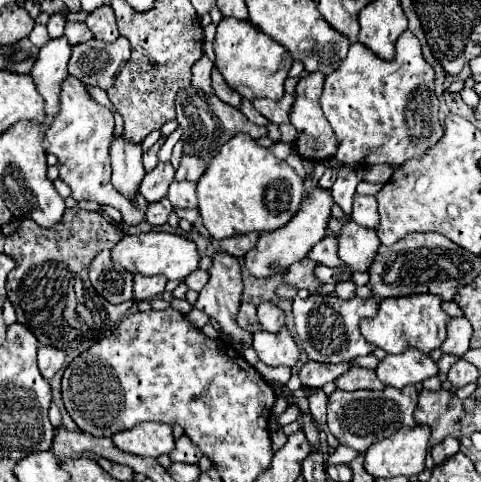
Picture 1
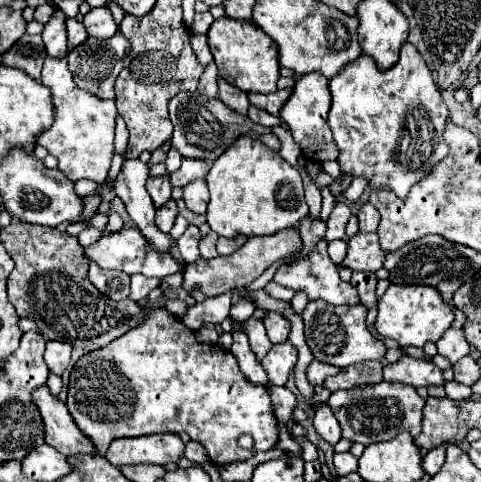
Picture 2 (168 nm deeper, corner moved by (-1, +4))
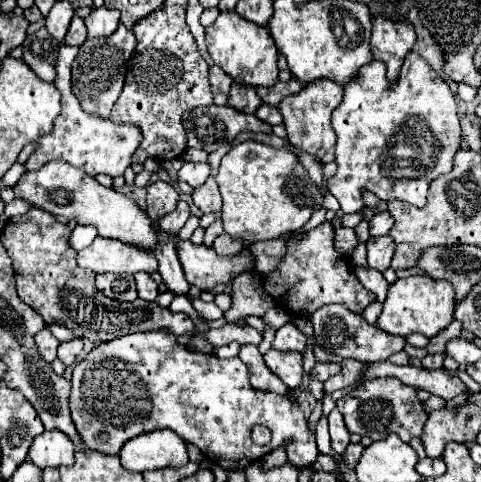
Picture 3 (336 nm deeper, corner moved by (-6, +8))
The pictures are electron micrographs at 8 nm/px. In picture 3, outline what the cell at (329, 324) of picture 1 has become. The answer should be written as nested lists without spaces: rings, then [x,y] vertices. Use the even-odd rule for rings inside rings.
[[[342,304],[322,306],[312,314],[310,320],[314,324],[316,344],[324,352],[340,356],[340,358],[354,358],[354,360],[360,360],[360,362],[366,362],[366,364],[368,362],[380,362],[380,360],[386,360],[388,356],[400,352],[406,344],[406,340],[402,336],[390,336],[390,334],[382,332],[378,326],[368,324],[362,314],[356,314]]]

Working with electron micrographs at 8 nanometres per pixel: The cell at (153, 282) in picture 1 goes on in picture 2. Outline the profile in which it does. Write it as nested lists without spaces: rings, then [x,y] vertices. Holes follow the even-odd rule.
[[[133,274],[131,276],[131,294],[129,298],[135,300],[135,302],[141,302],[147,298],[147,294],[159,286],[159,280],[149,280],[147,276],[141,276],[141,274]]]

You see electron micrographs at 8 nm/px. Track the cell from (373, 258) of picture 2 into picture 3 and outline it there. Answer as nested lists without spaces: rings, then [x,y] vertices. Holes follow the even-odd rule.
[[[378,236],[378,238],[370,238],[366,242],[368,248],[368,266],[384,272],[386,268],[390,268],[390,260],[394,254],[394,242],[390,236]]]

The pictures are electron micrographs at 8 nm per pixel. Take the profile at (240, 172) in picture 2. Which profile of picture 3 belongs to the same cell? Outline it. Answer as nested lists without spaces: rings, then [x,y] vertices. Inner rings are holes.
[[[254,140],[234,146],[222,158],[216,182],[222,194],[224,232],[246,244],[296,232],[310,220],[314,210],[322,208],[322,194],[308,178],[298,156]]]

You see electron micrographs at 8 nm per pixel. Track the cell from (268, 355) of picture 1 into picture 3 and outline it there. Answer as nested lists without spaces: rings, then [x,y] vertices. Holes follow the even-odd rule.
[[[270,348],[264,354],[264,362],[290,390],[302,384],[302,354],[300,352],[280,352]]]

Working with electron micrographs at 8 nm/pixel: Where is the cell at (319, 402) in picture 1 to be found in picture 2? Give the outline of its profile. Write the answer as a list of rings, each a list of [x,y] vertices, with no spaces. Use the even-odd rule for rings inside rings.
[[[327,404],[315,408],[315,416],[313,416],[313,424],[315,424],[315,430],[317,434],[329,442],[331,446],[335,446],[339,440],[341,440],[341,428],[337,424],[337,418],[333,416],[331,408]]]

